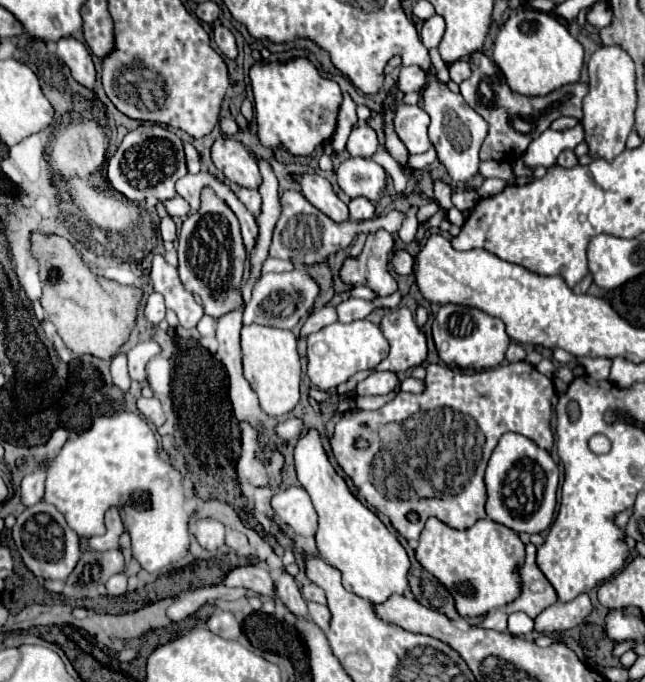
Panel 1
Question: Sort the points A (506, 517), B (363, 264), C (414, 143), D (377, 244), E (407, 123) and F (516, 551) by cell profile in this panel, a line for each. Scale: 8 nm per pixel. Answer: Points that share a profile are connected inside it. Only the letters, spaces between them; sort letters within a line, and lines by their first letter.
A
B D
C E
F

